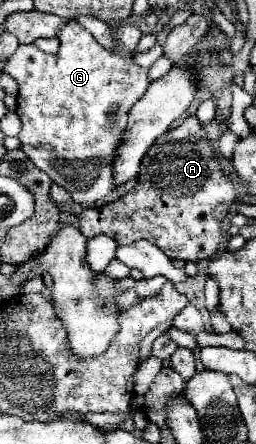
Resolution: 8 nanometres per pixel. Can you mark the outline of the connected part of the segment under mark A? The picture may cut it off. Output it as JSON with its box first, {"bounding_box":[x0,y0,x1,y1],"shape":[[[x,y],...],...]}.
{"bounding_box":[80,115,236,261],"shape":[[[192,115],[184,119],[180,127],[174,127],[166,131],[154,145],[146,151],[146,157],[142,159],[140,173],[136,187],[128,191],[122,199],[98,207],[98,209],[82,209],[80,213],[80,231],[92,239],[96,235],[110,235],[118,241],[118,245],[130,245],[134,241],[146,239],[160,247],[170,259],[182,259],[182,261],[200,261],[200,259],[212,259],[218,251],[220,237],[222,237],[222,221],[228,215],[232,201],[236,199],[236,189],[230,183],[230,179],[222,173],[216,159],[212,159],[212,143],[206,141],[200,121]]]}

